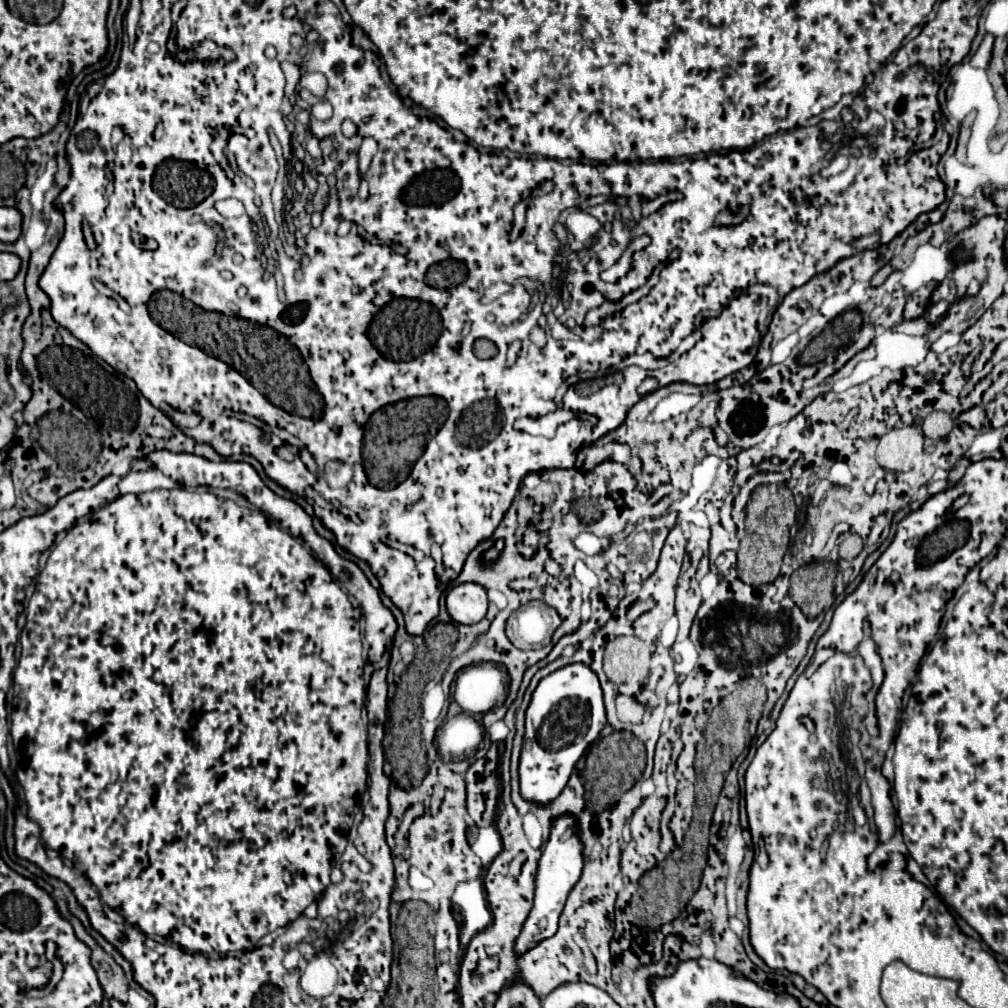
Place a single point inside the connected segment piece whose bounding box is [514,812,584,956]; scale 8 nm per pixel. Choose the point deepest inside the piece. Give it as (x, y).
(560, 866)

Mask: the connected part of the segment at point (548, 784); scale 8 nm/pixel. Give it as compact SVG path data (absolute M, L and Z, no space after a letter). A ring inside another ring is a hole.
M576 662L544 676L526 710L526 734L520 752L520 792L526 800L548 804L568 782L576 762L606 724L602 688L590 666Z

